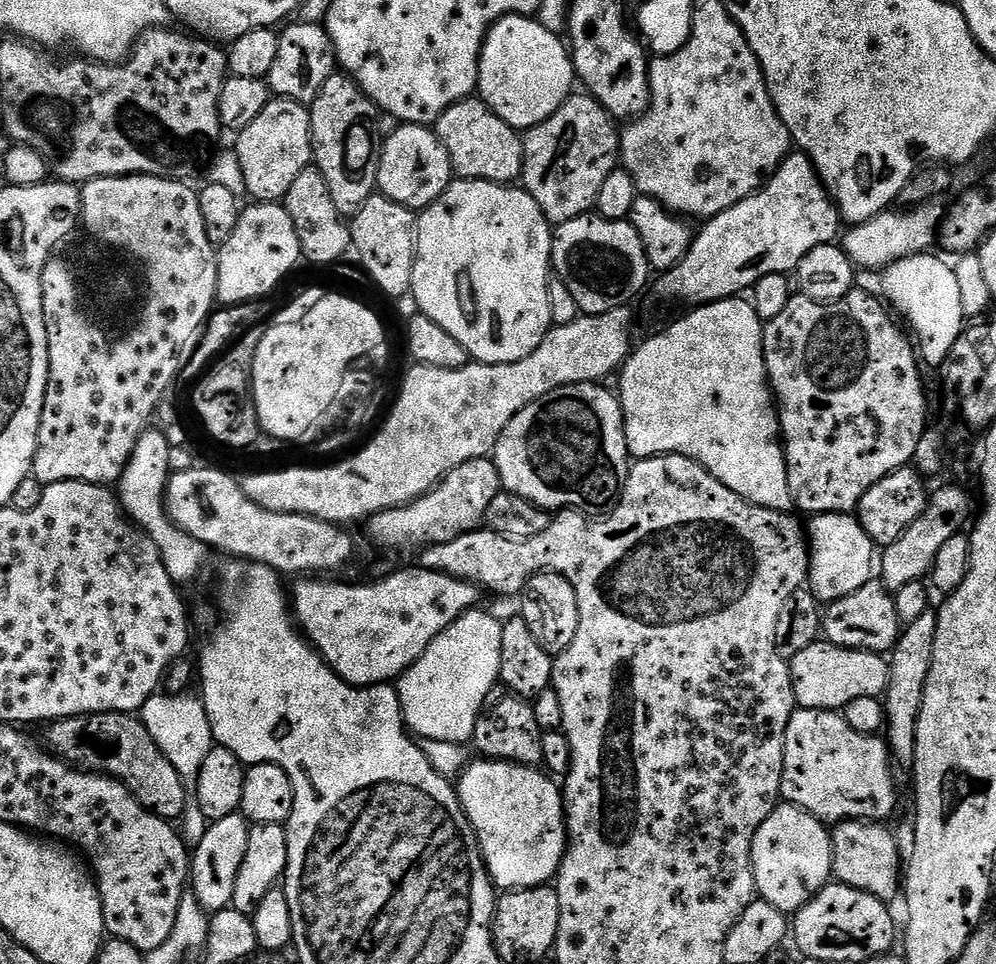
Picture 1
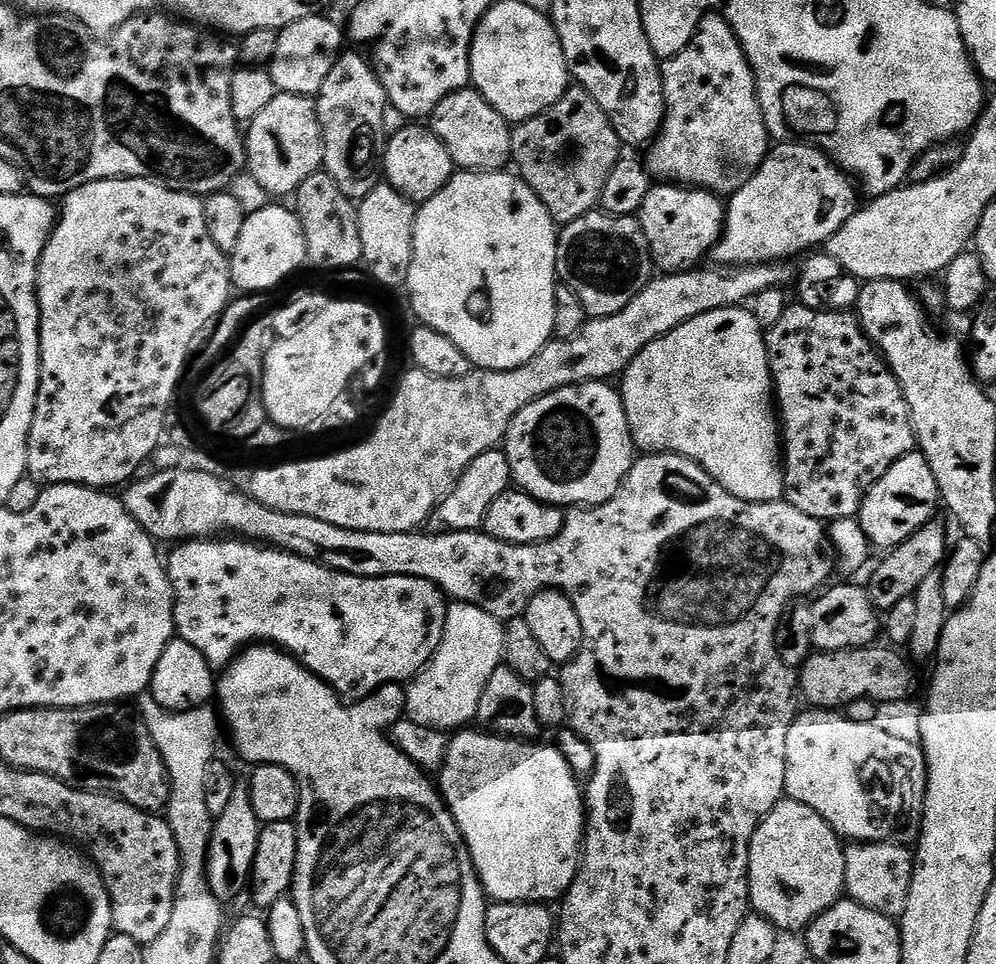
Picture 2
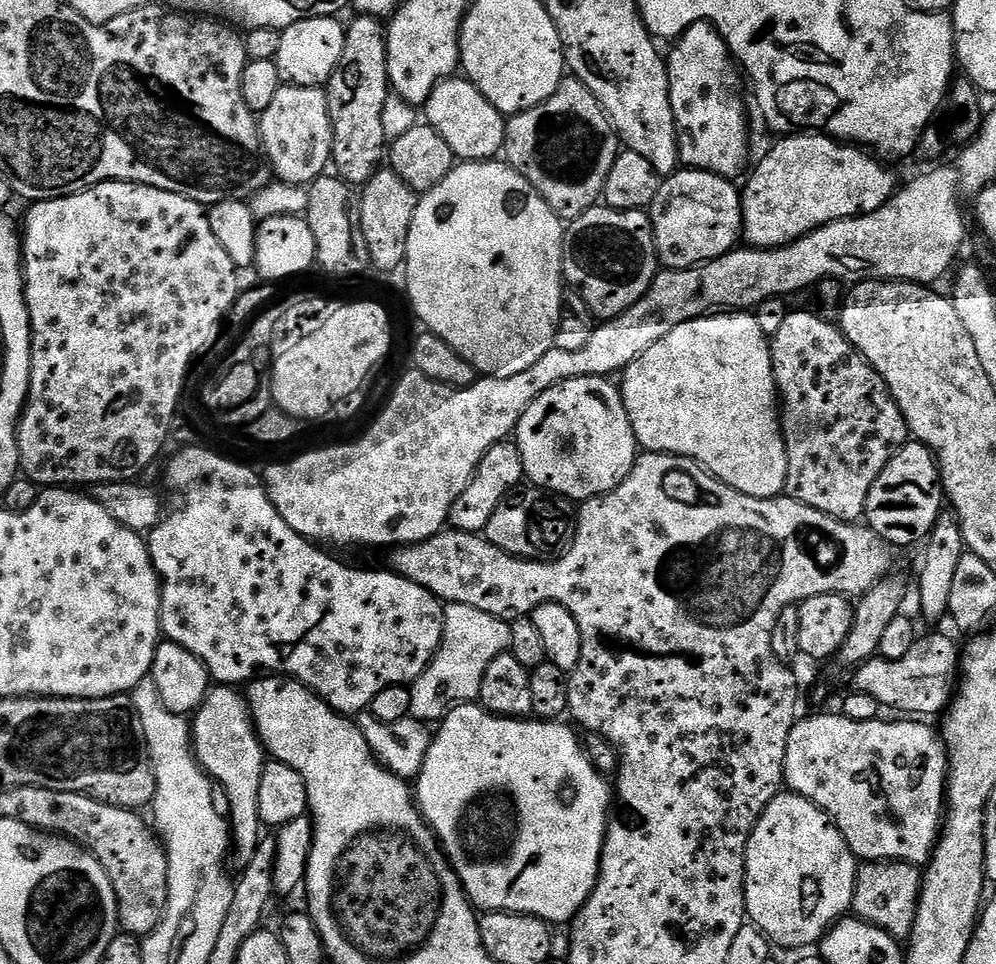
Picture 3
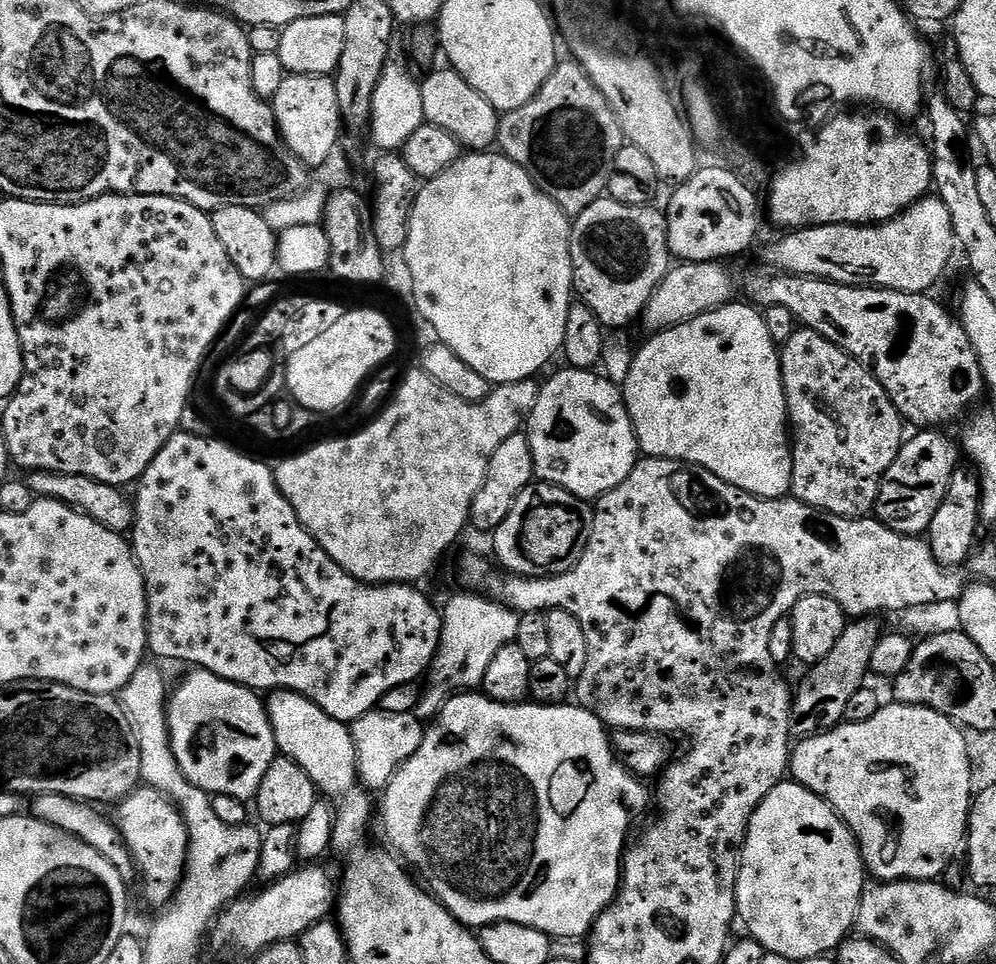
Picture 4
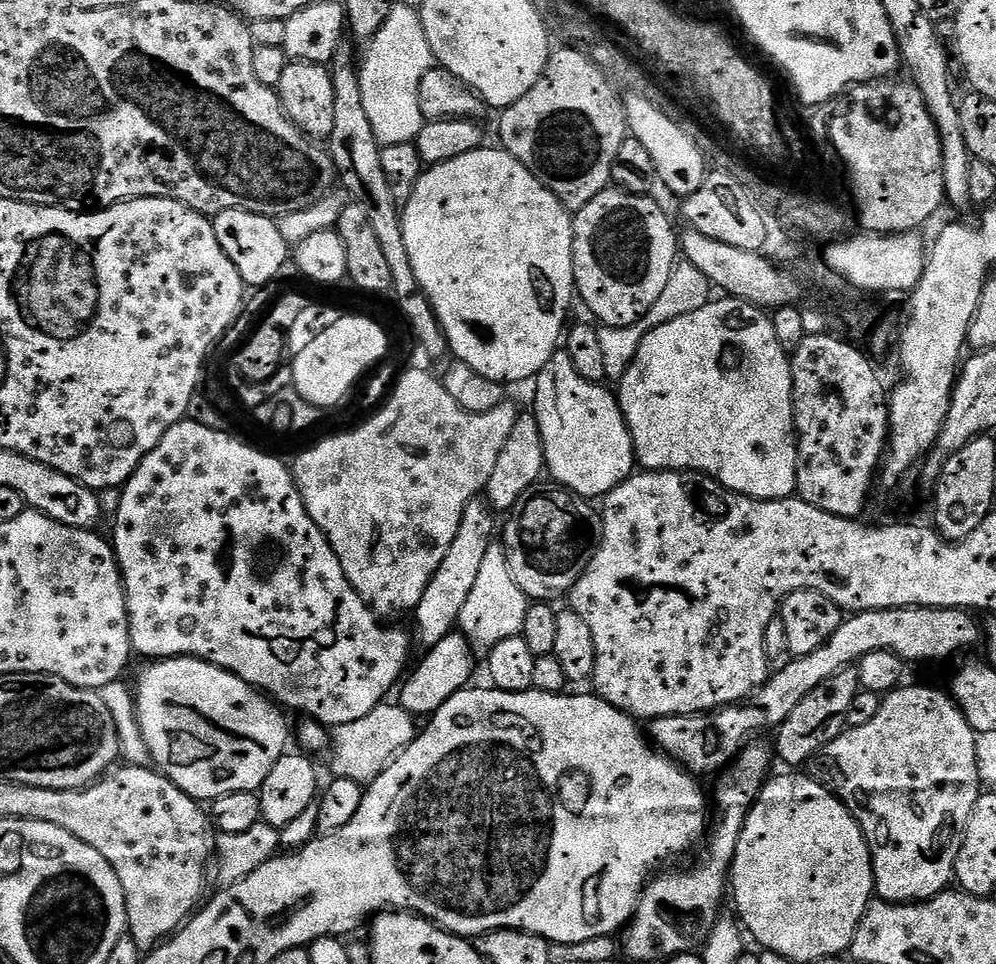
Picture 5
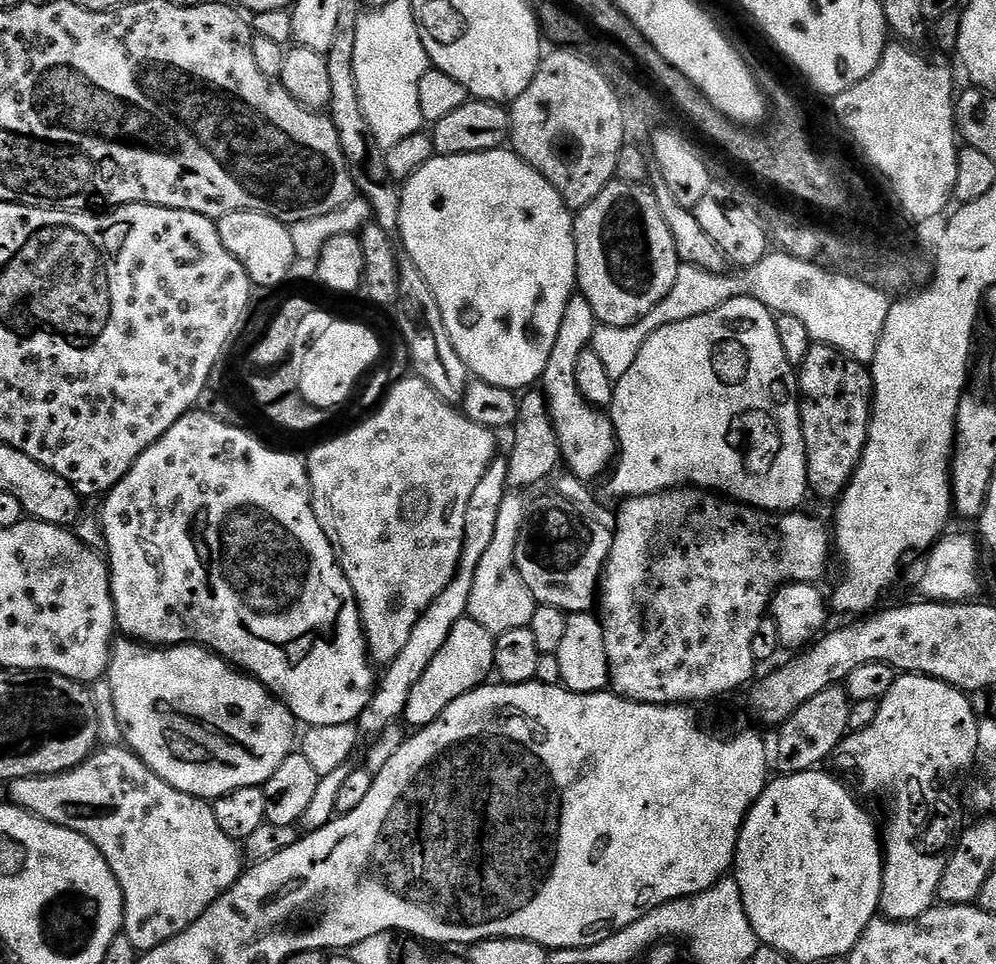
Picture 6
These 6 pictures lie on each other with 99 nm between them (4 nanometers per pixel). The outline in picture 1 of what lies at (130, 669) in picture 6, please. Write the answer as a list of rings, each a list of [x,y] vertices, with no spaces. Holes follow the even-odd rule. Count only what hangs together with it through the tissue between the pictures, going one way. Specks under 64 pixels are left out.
[[[240,814],[211,821],[202,842],[194,846],[190,856],[190,892],[209,914],[220,912],[232,903],[238,870],[242,858],[246,858],[249,827],[249,821]]]

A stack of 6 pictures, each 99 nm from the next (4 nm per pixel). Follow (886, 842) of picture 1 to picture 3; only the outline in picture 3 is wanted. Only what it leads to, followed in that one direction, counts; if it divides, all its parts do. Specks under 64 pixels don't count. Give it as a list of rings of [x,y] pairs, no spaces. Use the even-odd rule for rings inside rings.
[[[897,860],[864,862],[856,870],[856,889],[851,911],[867,924],[878,926],[897,938],[911,937],[920,906],[922,872],[915,864],[900,864]]]

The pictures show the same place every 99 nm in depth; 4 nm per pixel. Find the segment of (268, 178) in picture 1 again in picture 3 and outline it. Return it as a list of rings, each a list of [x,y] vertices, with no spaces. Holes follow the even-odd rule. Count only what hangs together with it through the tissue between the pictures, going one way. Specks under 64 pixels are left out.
[[[284,84],[274,102],[259,113],[260,142],[277,181],[307,186],[325,175],[332,158],[332,123],[328,94],[323,87]]]

